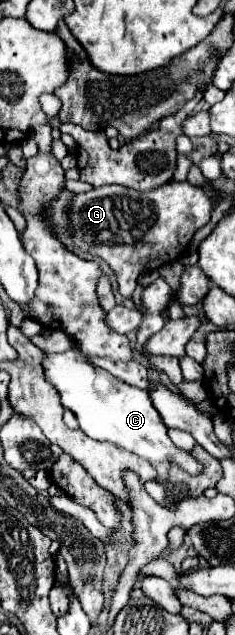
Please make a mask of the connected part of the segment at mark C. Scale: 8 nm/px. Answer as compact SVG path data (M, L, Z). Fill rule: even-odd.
M68 348L62 354L46 354L42 360L44 378L58 390L62 406L74 412L80 430L94 440L112 442L118 448L138 454L148 462L174 462L192 476L202 470L202 466L190 456L190 452L180 450L168 438L168 428L160 422L160 414L150 402L148 392L130 386L106 370L90 364L80 350Z

